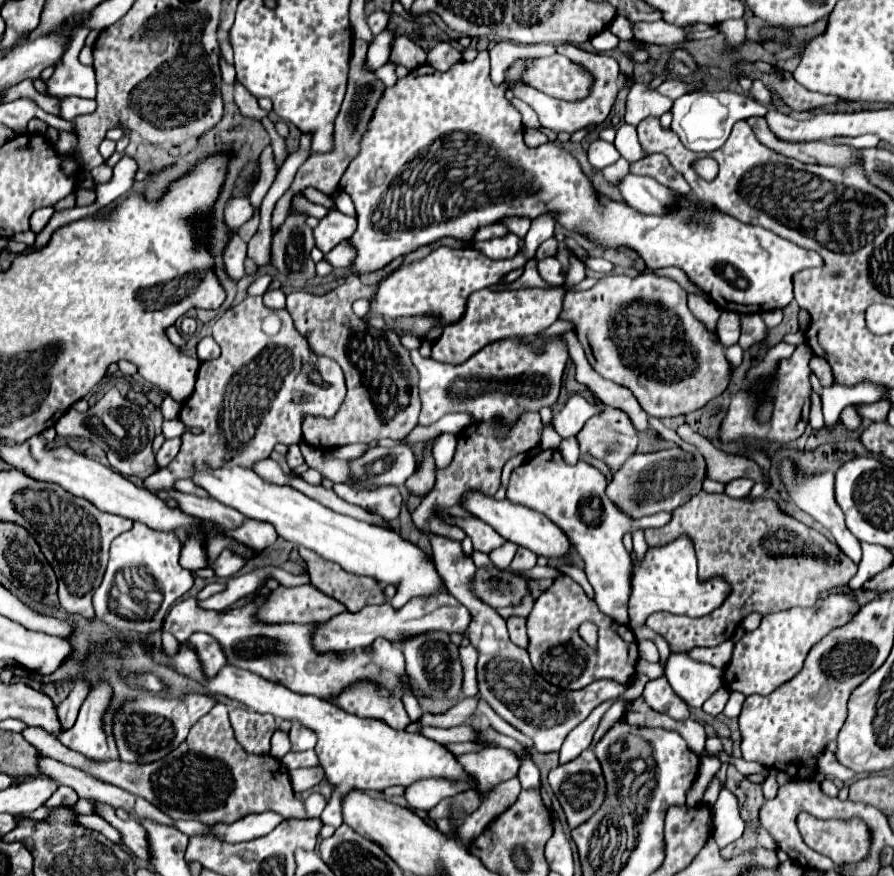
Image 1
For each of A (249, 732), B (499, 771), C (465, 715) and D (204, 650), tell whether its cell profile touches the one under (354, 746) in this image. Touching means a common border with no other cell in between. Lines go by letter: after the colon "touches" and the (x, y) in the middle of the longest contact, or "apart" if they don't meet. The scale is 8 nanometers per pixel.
A: touches (259, 712)
B: touches (463, 768)
C: touches (409, 732)
D: touches (201, 663)

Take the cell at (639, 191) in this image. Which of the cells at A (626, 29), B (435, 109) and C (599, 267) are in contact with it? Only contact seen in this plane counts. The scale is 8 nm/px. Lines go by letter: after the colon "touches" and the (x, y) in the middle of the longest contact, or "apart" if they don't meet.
A: apart
B: touches (654, 214)
C: apart

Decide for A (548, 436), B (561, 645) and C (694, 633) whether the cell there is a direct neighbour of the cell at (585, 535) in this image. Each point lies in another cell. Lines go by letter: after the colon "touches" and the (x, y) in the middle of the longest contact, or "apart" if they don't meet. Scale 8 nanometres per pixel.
A: touches (549, 449)
B: touches (608, 615)
C: touches (663, 525)

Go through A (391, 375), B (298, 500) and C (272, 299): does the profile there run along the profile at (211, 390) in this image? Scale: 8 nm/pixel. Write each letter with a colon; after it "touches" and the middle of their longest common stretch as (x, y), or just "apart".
A: touches (323, 356)
B: touches (218, 467)
C: touches (270, 307)

